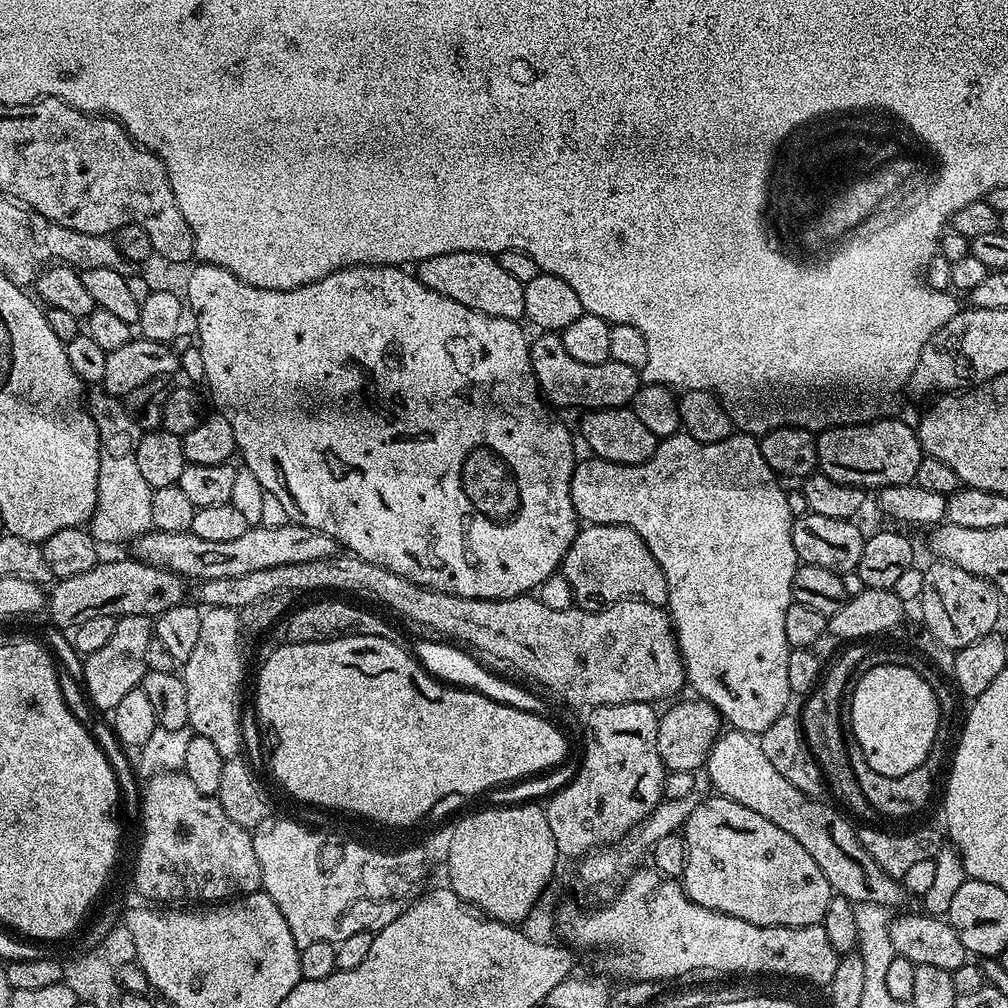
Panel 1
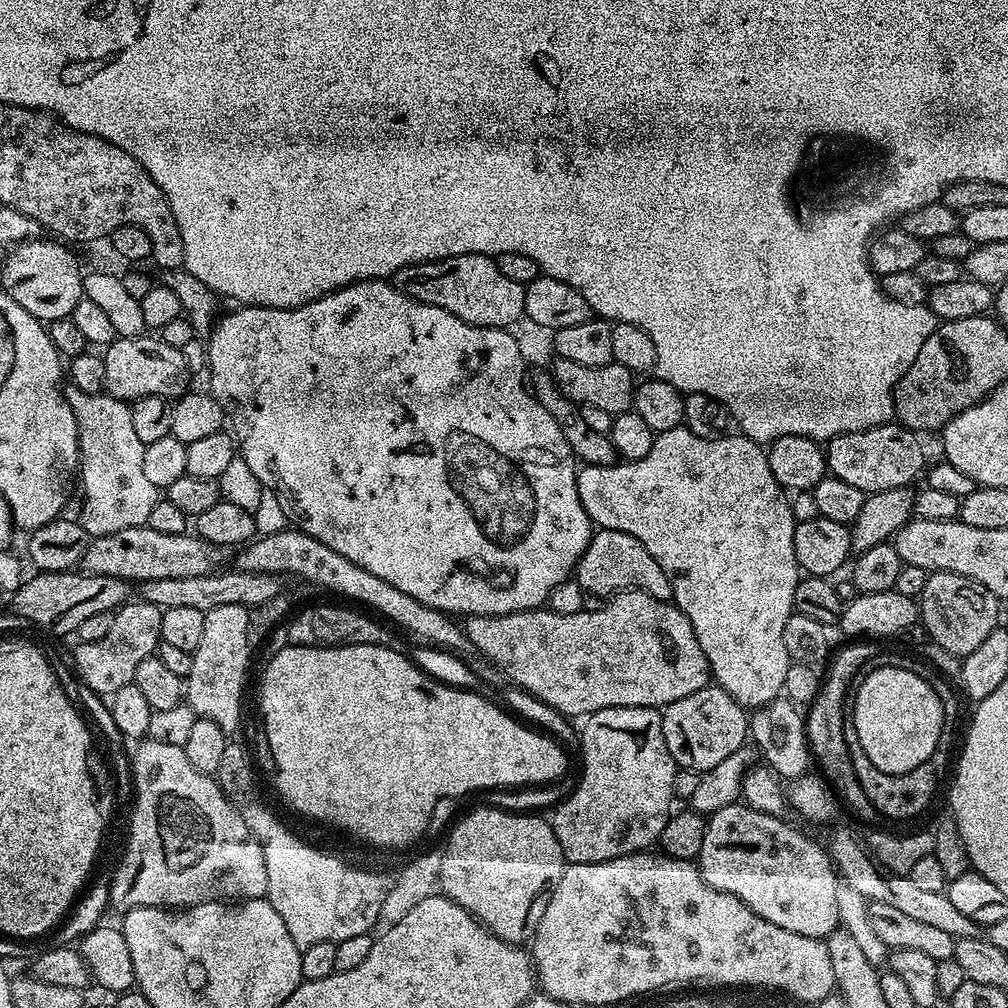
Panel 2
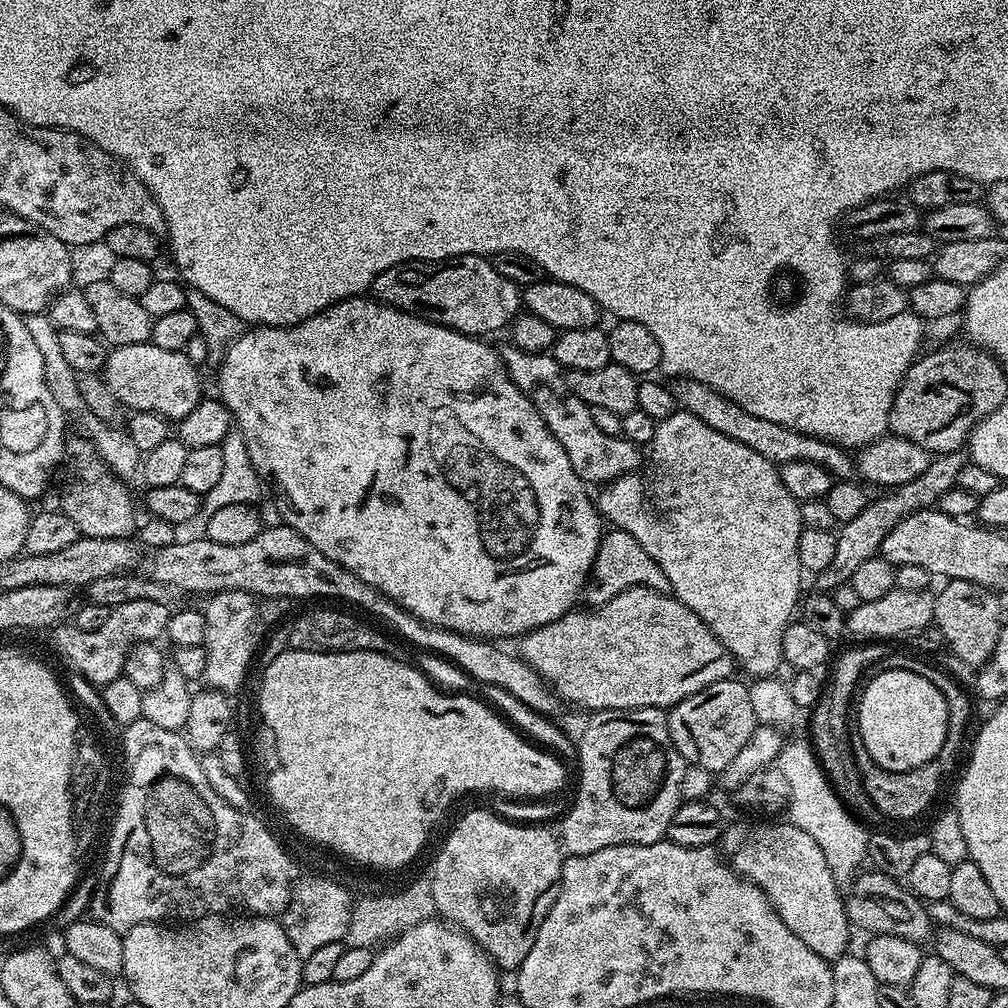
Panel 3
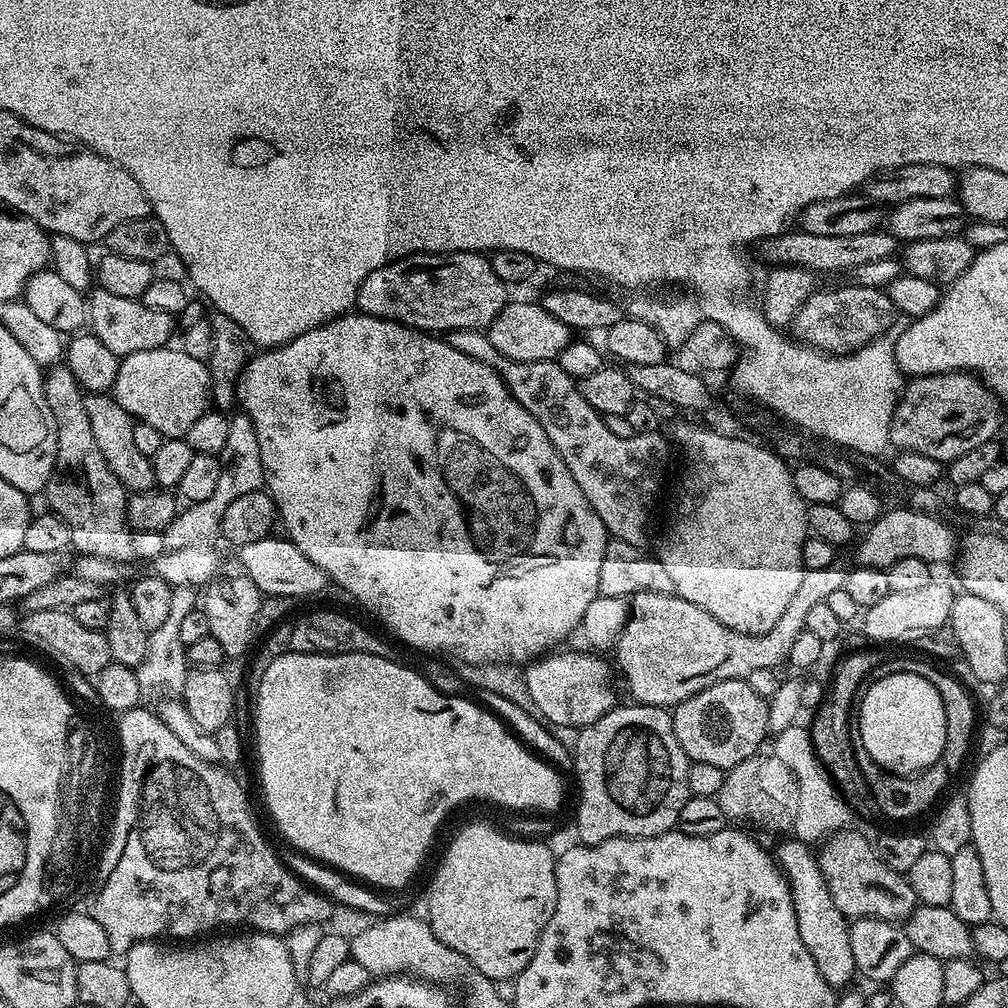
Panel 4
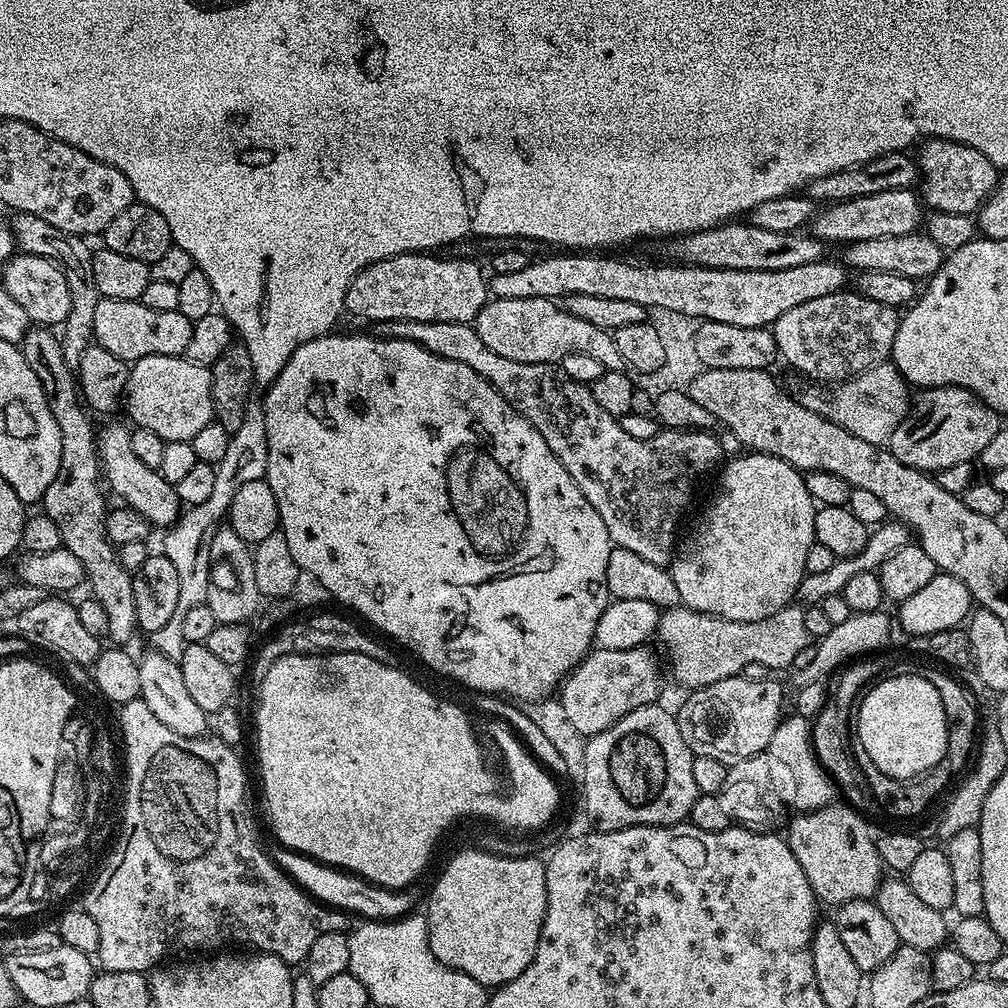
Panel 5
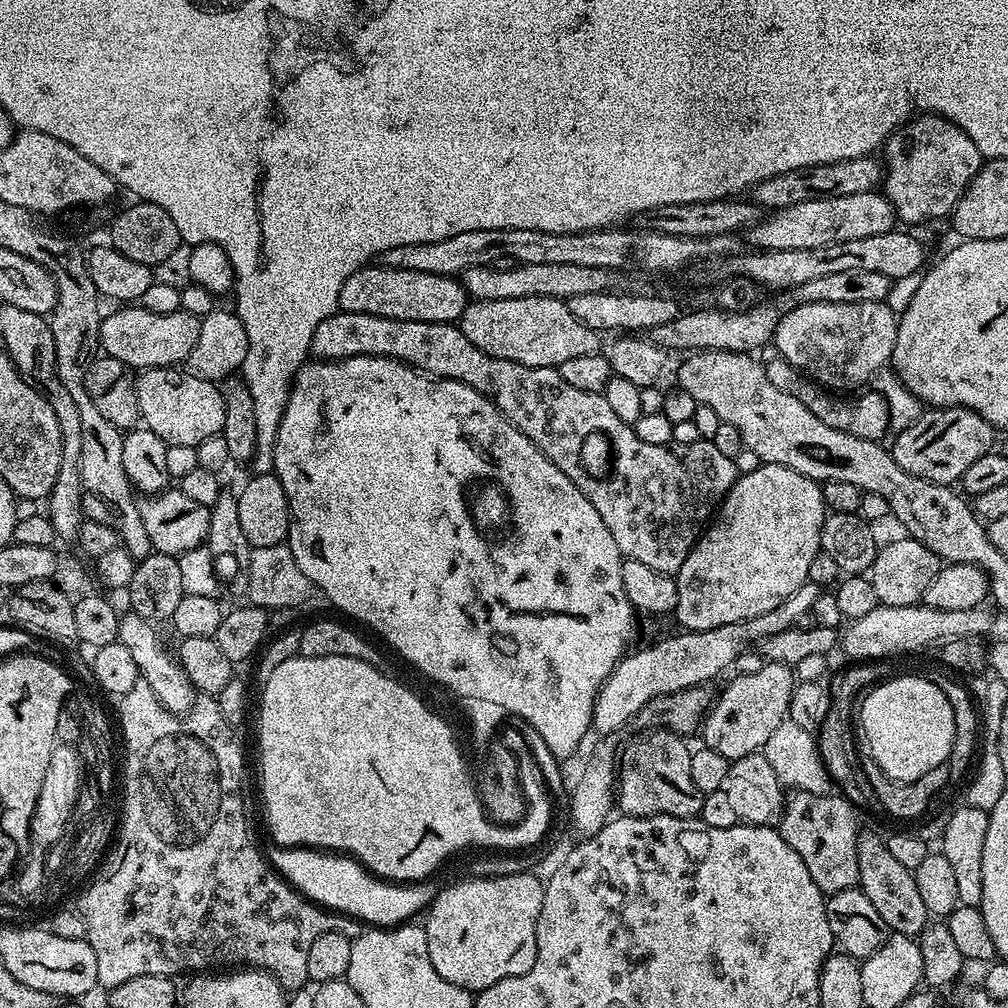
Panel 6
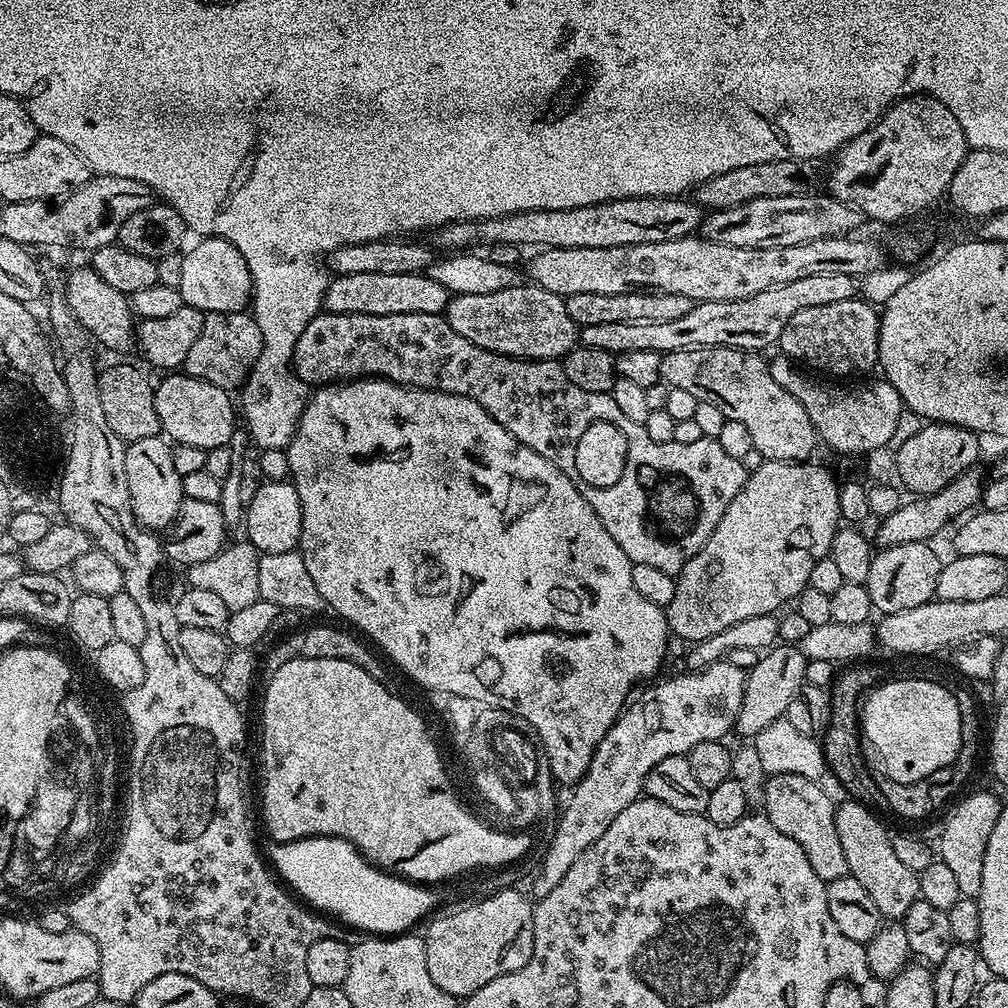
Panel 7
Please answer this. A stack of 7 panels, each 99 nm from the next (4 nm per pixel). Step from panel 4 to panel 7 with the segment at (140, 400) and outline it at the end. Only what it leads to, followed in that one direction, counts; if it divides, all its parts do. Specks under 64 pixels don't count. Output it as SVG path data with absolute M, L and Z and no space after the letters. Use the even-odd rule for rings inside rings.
M180 370L165 376L168 377L154 388L154 410L158 410L161 433L173 445L198 446L205 450L229 447L238 426L238 412L233 397L232 400L228 397L231 396L229 389L219 388Z

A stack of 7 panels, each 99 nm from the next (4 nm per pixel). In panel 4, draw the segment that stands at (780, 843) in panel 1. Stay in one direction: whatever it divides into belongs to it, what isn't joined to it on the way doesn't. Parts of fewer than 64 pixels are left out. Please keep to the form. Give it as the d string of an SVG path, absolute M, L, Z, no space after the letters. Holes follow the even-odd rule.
M789 838L780 849L775 849L774 859L788 877L792 899L796 901L798 934L802 934L802 942L806 942L806 950L810 950L818 966L818 974L826 978L830 987L844 990L858 976L854 949L850 946L850 920L842 914L842 910L838 910L838 906L834 906L834 898L830 896L824 881L817 853L808 848L811 847L805 841Z

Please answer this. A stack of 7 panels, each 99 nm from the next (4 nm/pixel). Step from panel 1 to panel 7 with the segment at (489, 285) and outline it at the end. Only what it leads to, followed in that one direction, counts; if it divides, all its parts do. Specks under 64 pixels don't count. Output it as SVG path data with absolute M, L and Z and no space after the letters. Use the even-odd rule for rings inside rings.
M424 272L414 274L342 274L333 275L324 295L323 311L334 314L434 314L441 315L447 309L450 293L446 286L434 282Z

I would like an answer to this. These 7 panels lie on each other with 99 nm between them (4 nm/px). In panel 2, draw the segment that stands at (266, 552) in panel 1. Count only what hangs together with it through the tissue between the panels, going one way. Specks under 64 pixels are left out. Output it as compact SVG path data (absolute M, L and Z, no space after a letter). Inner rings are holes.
M149 528L118 530L118 534L95 537L89 543L82 561L83 571L91 576L109 576L129 582L143 582L158 578L198 578L217 571L226 556L225 549L206 542L195 534L158 534Z

